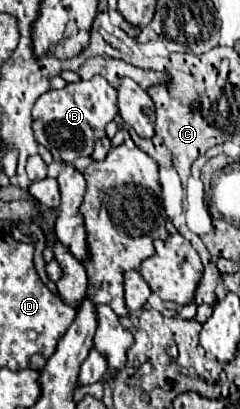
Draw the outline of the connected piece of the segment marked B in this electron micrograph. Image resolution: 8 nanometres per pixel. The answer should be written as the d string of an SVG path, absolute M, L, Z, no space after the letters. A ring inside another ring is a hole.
M99 75L89 81L67 83L63 89L43 93L33 107L33 133L39 145L57 161L89 157L97 139L105 137L105 125L117 115L117 91Z

